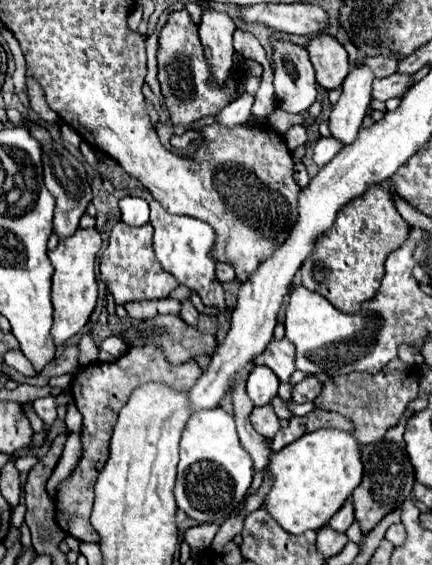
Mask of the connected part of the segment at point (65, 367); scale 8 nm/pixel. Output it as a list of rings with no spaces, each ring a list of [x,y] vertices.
[[[67,346],[59,358],[51,360],[51,362],[41,370],[41,374],[39,374],[39,376],[35,376],[35,378],[27,378],[27,384],[45,386],[45,384],[47,384],[47,380],[49,380],[49,378],[53,378],[53,376],[71,374],[71,372],[73,372],[73,368],[79,368],[77,354],[79,354],[77,346]]]

